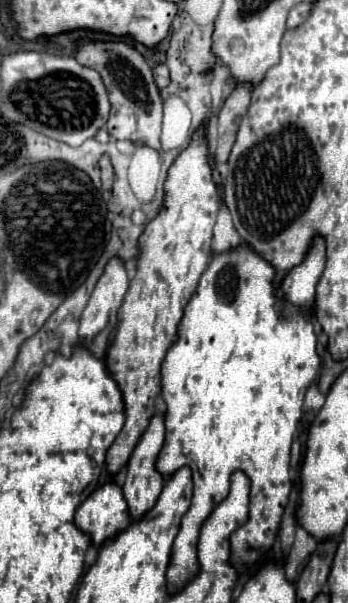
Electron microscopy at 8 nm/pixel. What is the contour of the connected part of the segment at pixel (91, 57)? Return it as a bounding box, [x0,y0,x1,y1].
[74,38,162,150]

